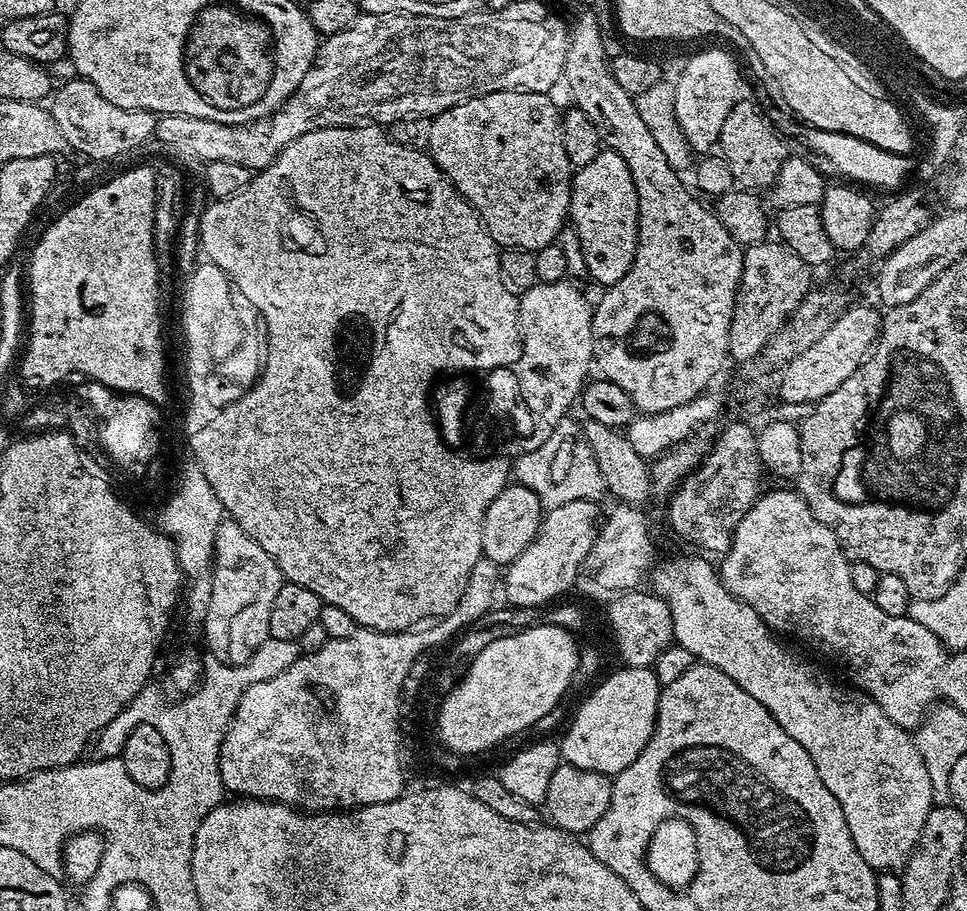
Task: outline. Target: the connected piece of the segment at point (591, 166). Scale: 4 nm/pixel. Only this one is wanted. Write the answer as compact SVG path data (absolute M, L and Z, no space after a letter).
M601 150L598 158L575 169L568 211L571 227L581 240L589 277L596 279L600 286L618 282L634 262L638 242L638 194L626 162L622 162L616 152Z

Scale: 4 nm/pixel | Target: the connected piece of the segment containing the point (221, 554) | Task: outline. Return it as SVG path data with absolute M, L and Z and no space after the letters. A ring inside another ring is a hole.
M225 518L218 526L218 534L214 534L214 550L210 573L213 578L213 589L209 610L202 623L204 644L208 647L207 655L223 664L245 664L252 656L252 650L270 637L270 610L274 610L274 598L278 598L278 590L285 584L284 575L278 570L274 558L258 546L231 518Z

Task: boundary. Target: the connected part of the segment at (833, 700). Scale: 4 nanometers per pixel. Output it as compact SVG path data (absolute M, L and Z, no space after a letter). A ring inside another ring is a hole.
M700 554L692 555L696 556L676 556L673 560L666 561L665 564L657 563L650 572L651 591L660 599L665 600L670 608L672 634L675 643L681 644L686 650L690 650L692 657L699 663L714 666L718 670L722 670L722 674L726 674L726 678L734 678L734 682L738 682L738 686L742 686L742 690L746 690L746 694L758 698L758 702L762 702L762 706L766 706L766 710L770 710L774 722L778 722L778 726L782 726L782 730L786 730L786 734L790 734L790 738L794 738L794 742L799 742L806 750L806 754L810 754L810 759L818 770L818 778L822 778L826 790L830 790L830 794L834 794L834 798L838 798L838 806L842 806L842 814L846 814L846 826L850 830L850 838L854 838L854 846L858 846L858 854L862 854L862 858L866 858L866 862L871 868L875 868L877 873L896 872L903 869L904 863L908 861L908 855L912 852L912 847L915 846L922 834L926 814L930 814L930 810L934 807L930 774L926 774L926 762L922 762L922 754L918 754L915 739L905 729L899 728L894 722L890 722L890 718L886 718L886 714L882 714L878 702L874 702L869 696L864 695L863 691L853 690L848 686L839 688L834 681L827 680L810 661L795 656L783 644L785 641L771 628L768 628L766 622L762 622L762 618L758 618L758 614L754 614L754 610L750 606L746 606L744 602L734 598L734 594L730 594L730 590L726 590L726 586L720 580L717 565L711 559Z

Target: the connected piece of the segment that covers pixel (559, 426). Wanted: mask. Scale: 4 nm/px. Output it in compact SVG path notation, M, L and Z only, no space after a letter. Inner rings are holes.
M572 418L559 420L551 425L548 437L537 448L524 452L514 460L515 483L526 486L545 509L554 506L563 506L566 502L575 500L603 501L606 489L602 482L602 470L598 470L598 462L589 458L590 453L584 444L584 432L579 423L575 424ZM578 444L580 448L572 448Z

